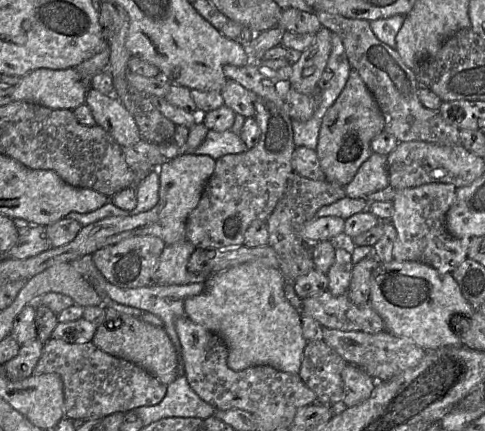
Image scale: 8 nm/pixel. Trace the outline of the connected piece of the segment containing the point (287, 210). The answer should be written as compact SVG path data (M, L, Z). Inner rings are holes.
M294 172L287 181L286 190L274 210L266 220L269 240L268 246L272 247L279 256L279 270L287 281L293 282L298 277L306 275L315 269L310 253L310 246L300 237L300 229L305 222L315 218L316 212L323 206L332 204L346 197L343 186L327 180L316 181L300 176Z

